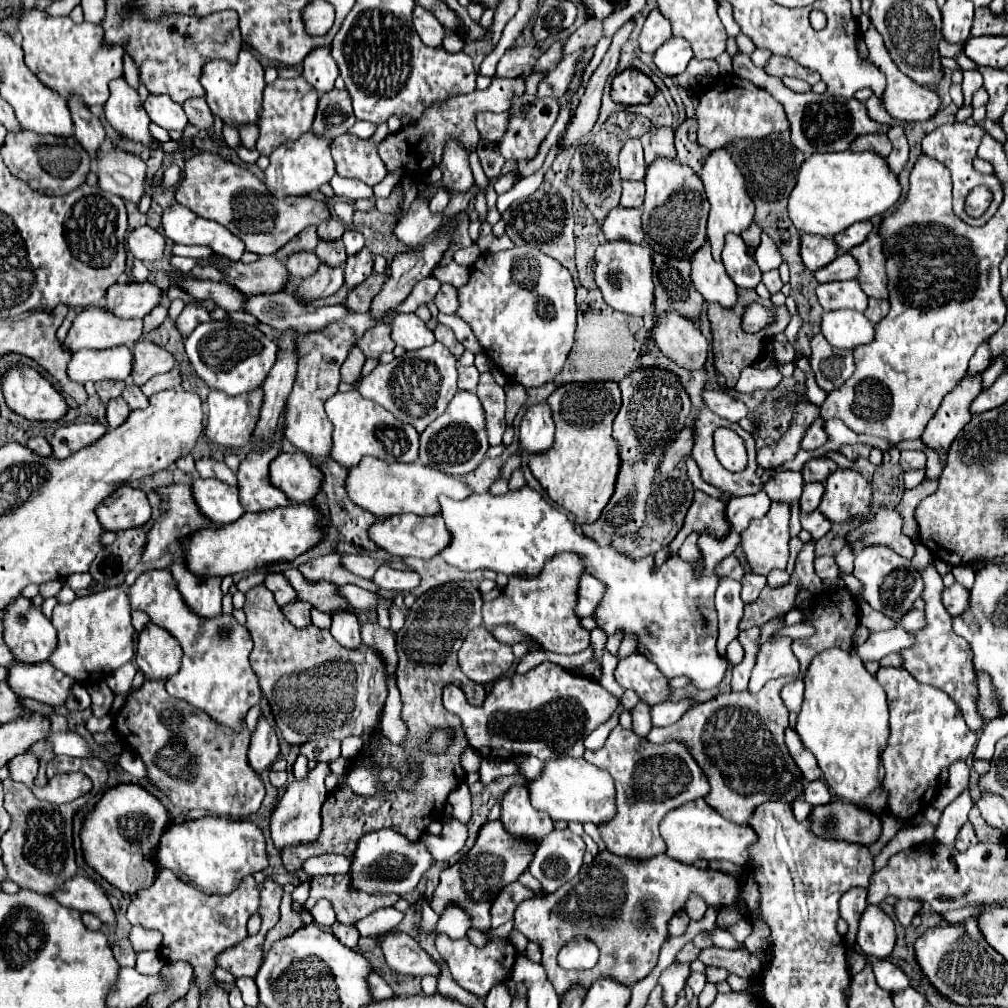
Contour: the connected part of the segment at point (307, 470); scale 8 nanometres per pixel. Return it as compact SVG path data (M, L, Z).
M302 451L292 455L280 453L270 463L270 481L274 487L282 489L290 501L308 503L318 495L324 473Z

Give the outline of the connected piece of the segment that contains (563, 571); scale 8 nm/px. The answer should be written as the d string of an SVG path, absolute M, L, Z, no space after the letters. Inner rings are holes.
M562 553L546 563L540 577L522 579L510 577L500 597L484 603L484 627L492 631L498 625L512 625L518 631L530 635L542 651L574 655L588 647L590 633L580 627L580 619L574 613L576 587L582 575L582 563L574 553Z

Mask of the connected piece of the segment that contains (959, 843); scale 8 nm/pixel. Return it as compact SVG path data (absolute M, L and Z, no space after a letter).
M968 821L968 823L964 823L962 829L958 831L954 847L956 847L958 851L966 851L966 849L968 849L972 843L976 843L976 841L978 841L978 839L976 839L976 835L974 835L974 827L972 827L970 821Z

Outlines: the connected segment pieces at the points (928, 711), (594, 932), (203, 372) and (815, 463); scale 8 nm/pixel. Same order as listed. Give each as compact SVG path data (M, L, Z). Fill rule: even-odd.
M880 667L876 673L878 683L884 687L888 695L888 707L890 707L890 737L886 743L886 749L882 751L882 765L886 769L886 775L882 779L882 789L888 793L886 811L892 813L898 819L912 819L924 809L932 805L936 799L936 793L940 789L940 773L954 761L964 761L978 741L976 733L968 729L964 723L964 717L958 709L958 705L940 689L932 685L918 683L906 669L896 667Z
M600 851L590 865L580 869L578 877L558 891L522 901L514 911L514 929L542 947L542 965L558 995L566 993L572 985L590 987L600 977L612 977L622 985L632 985L656 967L660 947L668 939L668 919L684 907L692 893L704 897L710 907L732 907L740 897L740 881L732 873L698 869L666 855L634 861ZM576 935L594 941L600 949L600 959L590 971L568 973L558 965L556 955Z
M206 321L200 323L184 341L188 359L198 377L202 377L210 389L238 395L262 385L276 361L276 343L260 333L254 325L236 321Z
M818 457L818 459L810 459L808 463L804 463L802 467L802 475L804 475L804 483L814 483L814 481L826 481L826 477L836 471L836 463L826 459L826 457Z

